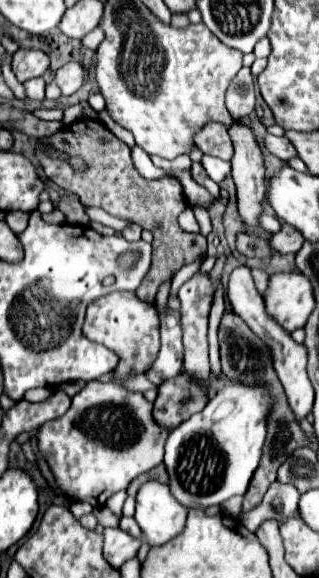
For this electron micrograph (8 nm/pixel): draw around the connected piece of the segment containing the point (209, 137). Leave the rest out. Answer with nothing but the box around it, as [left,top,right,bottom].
[193,122,233,160]

